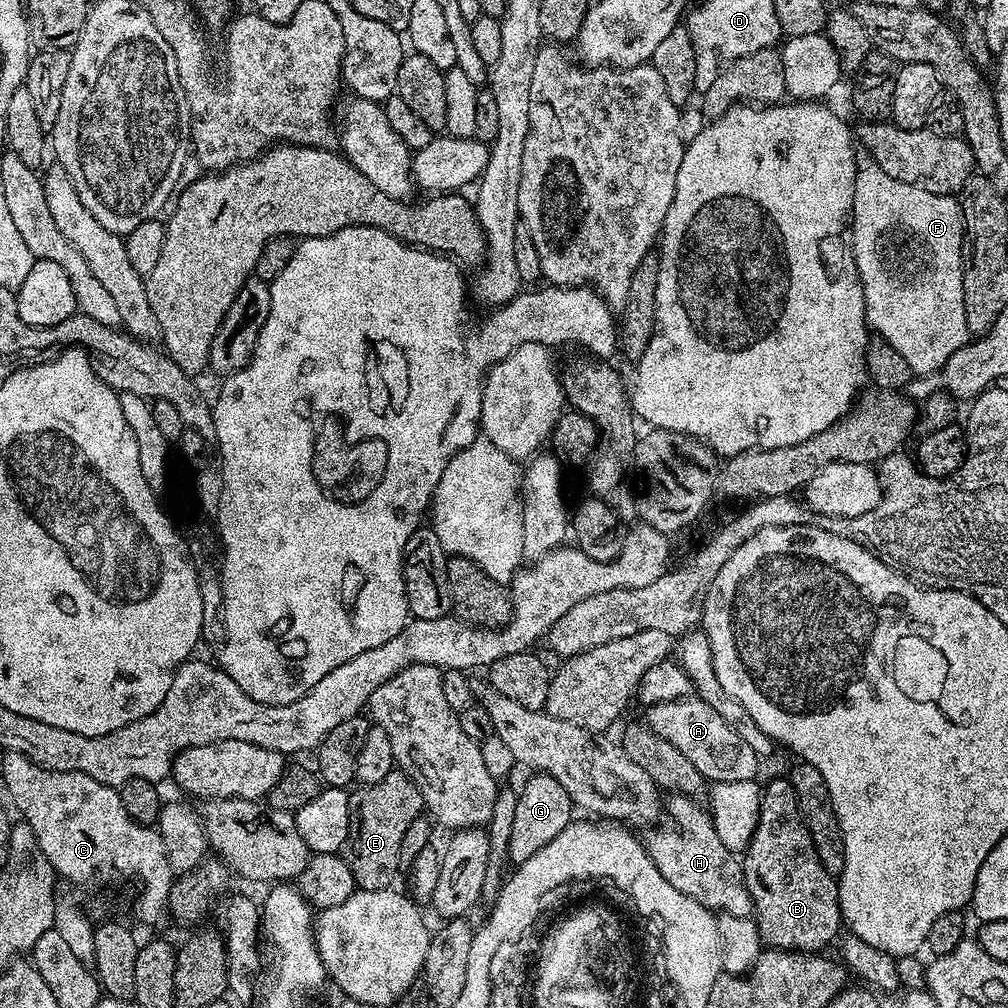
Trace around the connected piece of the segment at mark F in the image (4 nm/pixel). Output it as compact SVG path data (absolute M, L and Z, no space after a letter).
M874 163L867 167L861 167L856 174L850 221L852 253L864 295L864 319L879 339L906 358L913 374L935 374L947 364L954 350L970 340L962 298L966 255L962 206L956 196L930 194L930 190L918 190L918 186L890 178Z

